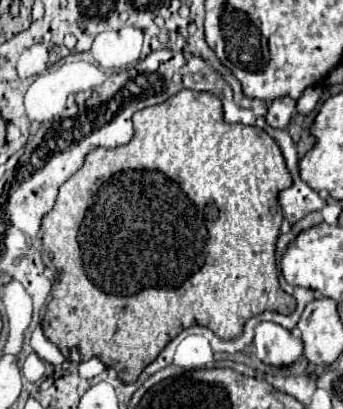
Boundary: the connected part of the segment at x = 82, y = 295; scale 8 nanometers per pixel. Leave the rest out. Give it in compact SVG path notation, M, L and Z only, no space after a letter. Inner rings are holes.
M182 89L182 93L176 93L162 105L152 105L136 115L132 115L134 123L134 137L128 145L116 147L116 149L104 149L98 147L86 155L84 165L60 187L56 205L50 213L44 215L42 219L42 245L44 245L44 259L48 261L48 253L52 255L52 265L56 269L54 285L52 285L52 301L46 305L46 315L42 321L44 335L62 351L62 355L70 361L86 361L92 357L98 357L106 367L112 367L120 381L124 383L134 383L142 369L152 363L160 351L184 329L190 325L202 325L208 327L214 335L220 339L236 339L240 337L240 331L244 329L244 323L258 313L264 311L276 311L282 315L290 315L296 309L296 301L292 295L284 293L278 285L278 269L276 269L276 241L280 235L280 225L282 225L282 207L278 205L278 193L286 187L292 185L292 177L286 169L284 157L280 153L280 147L276 141L262 129L258 127L248 127L240 123L226 123L222 121L222 103L218 97L210 93L194 93L190 89ZM178 187L186 195L186 199L180 199L178 203ZM192 203L198 209L198 213L204 217L208 225L208 235L206 235L206 225L204 229L196 229L192 225Z

